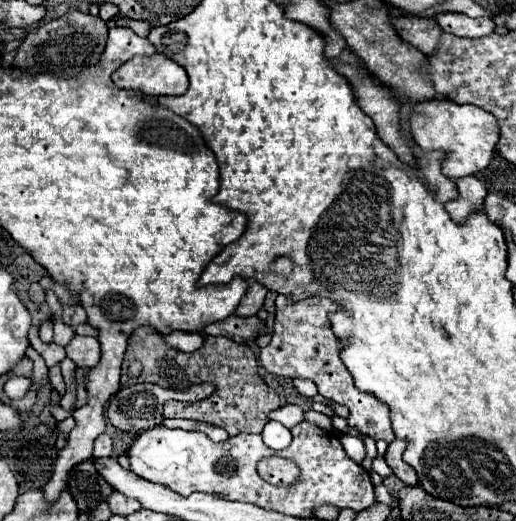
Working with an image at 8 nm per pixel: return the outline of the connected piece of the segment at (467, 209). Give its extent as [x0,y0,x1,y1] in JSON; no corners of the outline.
[446,176,486,224]

